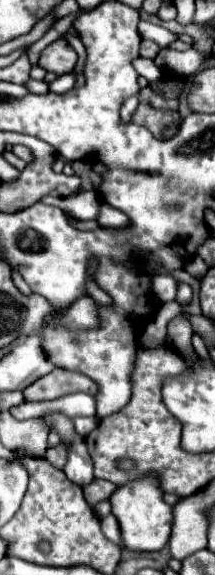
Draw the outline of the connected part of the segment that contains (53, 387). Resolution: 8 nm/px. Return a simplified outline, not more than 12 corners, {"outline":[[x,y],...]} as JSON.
{"outline":[[56,369],[26,387],[26,401],[76,393],[98,387],[78,371]]}

